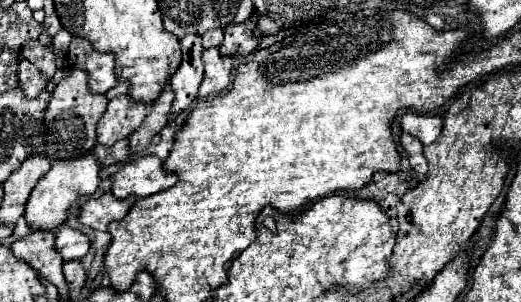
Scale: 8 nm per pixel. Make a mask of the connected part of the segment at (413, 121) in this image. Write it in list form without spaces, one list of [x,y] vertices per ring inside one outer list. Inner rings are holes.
[[[408,112],[400,118],[400,128],[412,136],[416,136],[422,144],[432,144],[442,130],[442,118],[440,116],[424,116]]]

